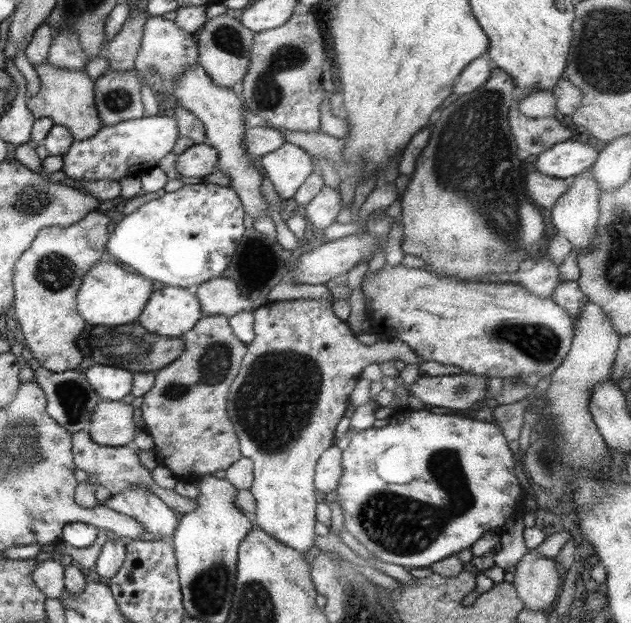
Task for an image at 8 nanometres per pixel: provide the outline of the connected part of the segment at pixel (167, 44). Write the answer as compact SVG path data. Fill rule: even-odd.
M149 16L143 30L143 38L136 56L135 70L145 73L154 70L160 74L169 90L176 88L178 78L188 72L192 65L198 64L199 47L196 35L180 29L175 21L164 16Z

